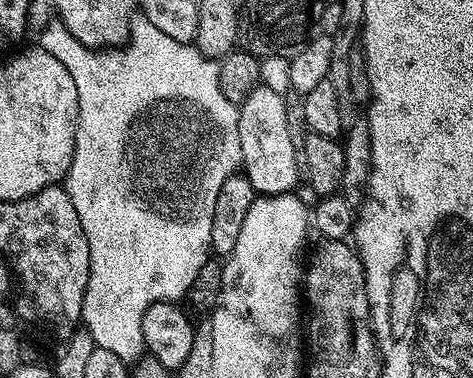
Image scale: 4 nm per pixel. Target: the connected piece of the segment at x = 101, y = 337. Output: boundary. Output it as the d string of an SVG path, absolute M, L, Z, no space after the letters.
M136 18L132 21L132 30L123 46L115 50L97 50L88 48L66 26L59 22L51 22L44 28L38 40L39 47L45 48L66 70L70 70L70 78L74 78L74 86L78 86L78 118L76 119L76 141L74 142L74 158L70 162L68 175L62 181L62 187L68 193L70 202L74 202L74 210L78 210L78 222L82 222L82 230L90 246L90 278L88 289L84 292L84 314L82 324L93 336L95 347L110 350L123 362L136 362L145 355L146 349L142 338L142 318L146 310L162 302L180 302L185 299L194 282L198 278L198 270L210 258L210 226L214 214L214 202L218 202L218 190L222 190L222 182L226 178L237 175L240 163L240 143L238 142L238 118L240 109L226 94L222 94L222 86L218 82L220 65L208 56L204 56L192 44L174 42L158 26L149 20Z

